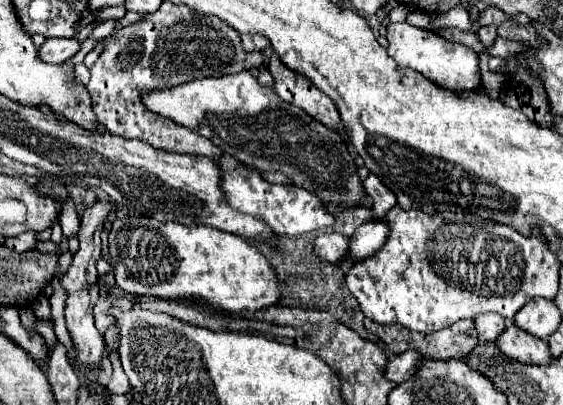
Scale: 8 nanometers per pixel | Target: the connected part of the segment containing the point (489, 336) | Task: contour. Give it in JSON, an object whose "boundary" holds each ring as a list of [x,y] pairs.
{"boundary":[[[480,314],[476,320],[476,332],[478,332],[478,338],[484,340],[484,342],[496,342],[498,336],[504,332],[506,328],[506,322],[500,314]]]}

